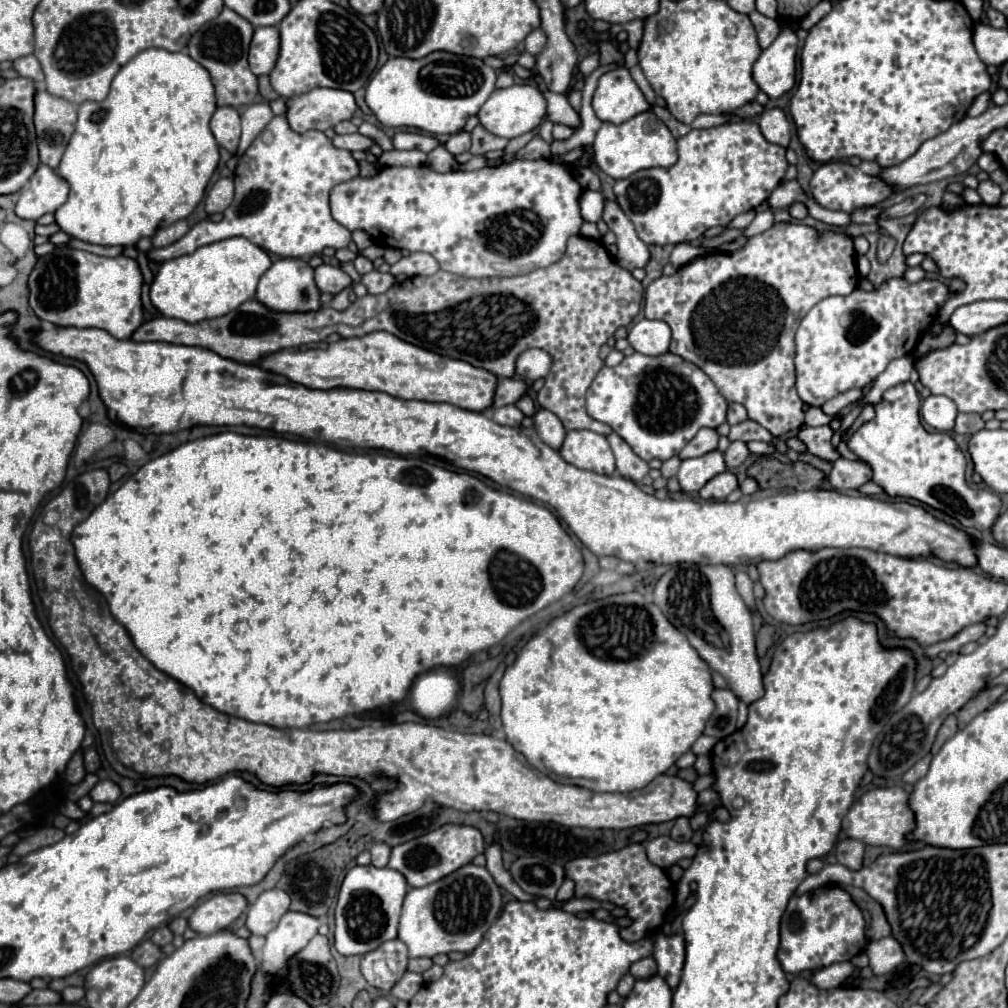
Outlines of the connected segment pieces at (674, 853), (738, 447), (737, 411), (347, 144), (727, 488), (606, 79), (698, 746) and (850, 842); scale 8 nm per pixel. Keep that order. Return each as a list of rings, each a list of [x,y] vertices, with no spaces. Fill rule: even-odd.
[[[657,836],[647,842],[647,856],[659,868],[669,868],[681,858],[693,858],[697,846],[693,842],[677,842],[669,836]]]
[[[731,442],[731,446],[727,448],[725,452],[725,462],[727,462],[727,468],[737,468],[745,462],[745,458],[749,456],[749,448],[745,442]]]
[[[729,404],[729,410],[727,410],[727,422],[733,426],[737,422],[743,422],[747,418],[747,410],[741,406],[741,404]]]
[[[347,134],[347,136],[335,136],[331,138],[333,146],[335,148],[343,148],[343,150],[367,150],[371,148],[373,140],[367,138],[367,136],[361,136],[361,134]]]
[[[723,472],[717,474],[715,478],[711,478],[701,490],[699,496],[703,500],[725,500],[733,490],[737,488],[737,478],[731,472]]]
[[[621,66],[599,78],[599,86],[593,96],[593,110],[603,122],[623,124],[635,114],[649,110],[649,104],[633,82],[629,70]]]
[[[701,736],[693,746],[691,746],[691,752],[695,752],[695,754],[709,754],[711,752],[711,748],[715,746],[715,738],[711,738],[711,736]]]
[[[845,838],[845,840],[837,842],[835,856],[837,856],[839,864],[847,866],[849,870],[859,870],[859,866],[863,864],[863,850],[865,850],[863,842],[853,840],[853,838]]]

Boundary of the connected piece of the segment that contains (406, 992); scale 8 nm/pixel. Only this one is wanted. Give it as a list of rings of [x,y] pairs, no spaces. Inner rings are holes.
[[[405,972],[405,976],[393,986],[391,994],[393,994],[397,1000],[405,1000],[405,1002],[409,1002],[409,1000],[419,992],[421,986],[423,986],[423,976],[421,976],[421,974]]]

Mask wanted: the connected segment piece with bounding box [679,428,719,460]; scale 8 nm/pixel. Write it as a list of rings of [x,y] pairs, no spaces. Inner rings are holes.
[[[701,428],[695,434],[695,438],[681,450],[679,458],[685,460],[685,458],[693,458],[693,456],[703,456],[703,454],[707,454],[707,452],[717,448],[717,440],[719,440],[717,430],[713,430],[713,428]]]

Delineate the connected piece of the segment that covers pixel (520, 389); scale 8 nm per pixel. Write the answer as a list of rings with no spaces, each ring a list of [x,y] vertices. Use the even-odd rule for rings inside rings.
[[[501,378],[497,382],[497,390],[495,390],[495,396],[493,396],[491,410],[507,406],[507,404],[515,404],[525,394],[525,390],[527,390],[525,382],[517,380],[517,378]]]

